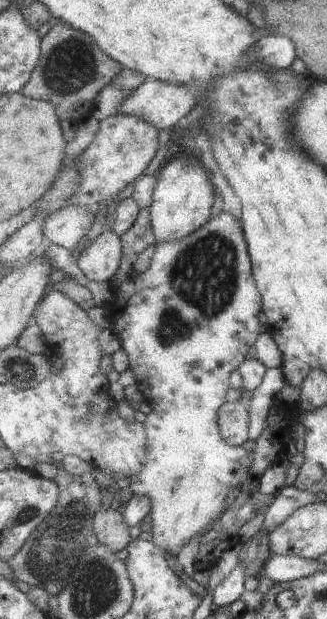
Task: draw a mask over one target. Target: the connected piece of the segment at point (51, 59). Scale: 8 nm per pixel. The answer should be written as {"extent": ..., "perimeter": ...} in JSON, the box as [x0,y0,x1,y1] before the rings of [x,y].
{"extent":[22,21,125,128],"perimeter":[[[61,21],[44,38],[43,59],[22,93],[31,99],[50,101],[57,107],[61,121],[68,120],[78,128],[81,121],[96,115],[97,95],[112,84],[123,69],[125,66],[109,57],[93,35]]]}

